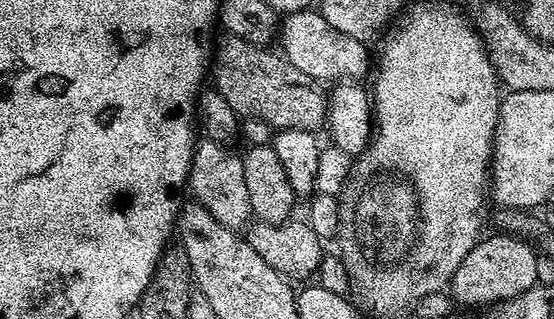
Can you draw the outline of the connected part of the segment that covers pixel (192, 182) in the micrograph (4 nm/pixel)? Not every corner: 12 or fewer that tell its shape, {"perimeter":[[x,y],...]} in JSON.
{"perimeter":[[198,141],[188,187],[218,223],[252,221],[243,159]]}

